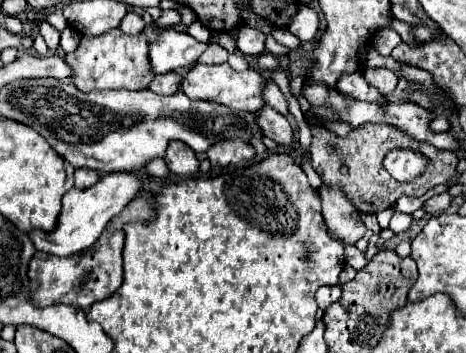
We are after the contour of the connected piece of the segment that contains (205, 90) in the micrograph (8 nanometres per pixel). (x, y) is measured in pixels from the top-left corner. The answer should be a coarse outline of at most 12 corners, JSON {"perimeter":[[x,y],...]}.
{"perimeter":[[195,64],[181,84],[193,100],[259,112],[267,78]]}

